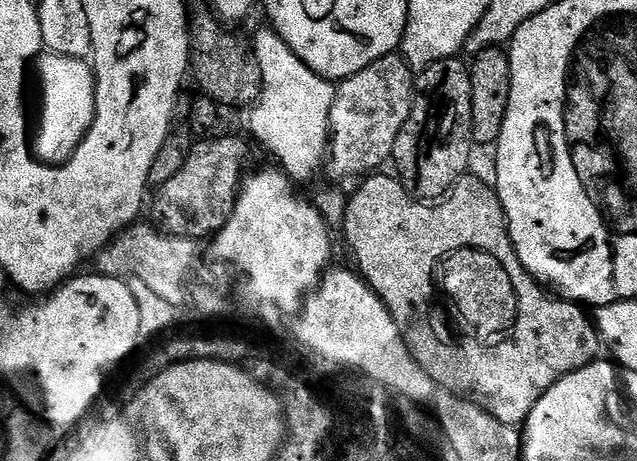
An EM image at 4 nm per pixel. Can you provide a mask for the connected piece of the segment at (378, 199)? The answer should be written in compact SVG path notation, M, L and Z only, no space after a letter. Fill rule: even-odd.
M384 174L369 175L363 181L365 184L353 196L351 194L347 197L342 234L349 250L352 251L353 258L356 259L355 267L359 275L384 301L410 354L416 359L418 366L422 366L422 370L426 370L426 374L434 378L434 382L438 382L455 396L477 404L482 410L498 418L498 422L523 425L530 410L534 410L538 398L542 398L546 390L550 390L550 386L566 378L566 374L574 374L582 370L601 355L602 345L593 317L589 313L587 316L584 313L587 311L581 305L553 294L524 269L508 233L508 220L504 217L504 207L500 197L496 195L495 187L489 181L487 184L486 181L472 176L473 174L465 174L457 180L446 198L441 199L435 206L424 207L421 201L413 200L409 196L408 191L402 187L395 175L380 175ZM459 248L477 248L498 258L498 262L502 262L502 270L510 274L510 282L514 282L514 290L518 298L516 326L507 339L500 342L505 344L500 344L492 353L489 351L481 356L450 354L448 349L442 349L434 330L429 327L431 298L434 295L432 275L435 274L436 268L438 272L438 265L448 253L456 252Z

